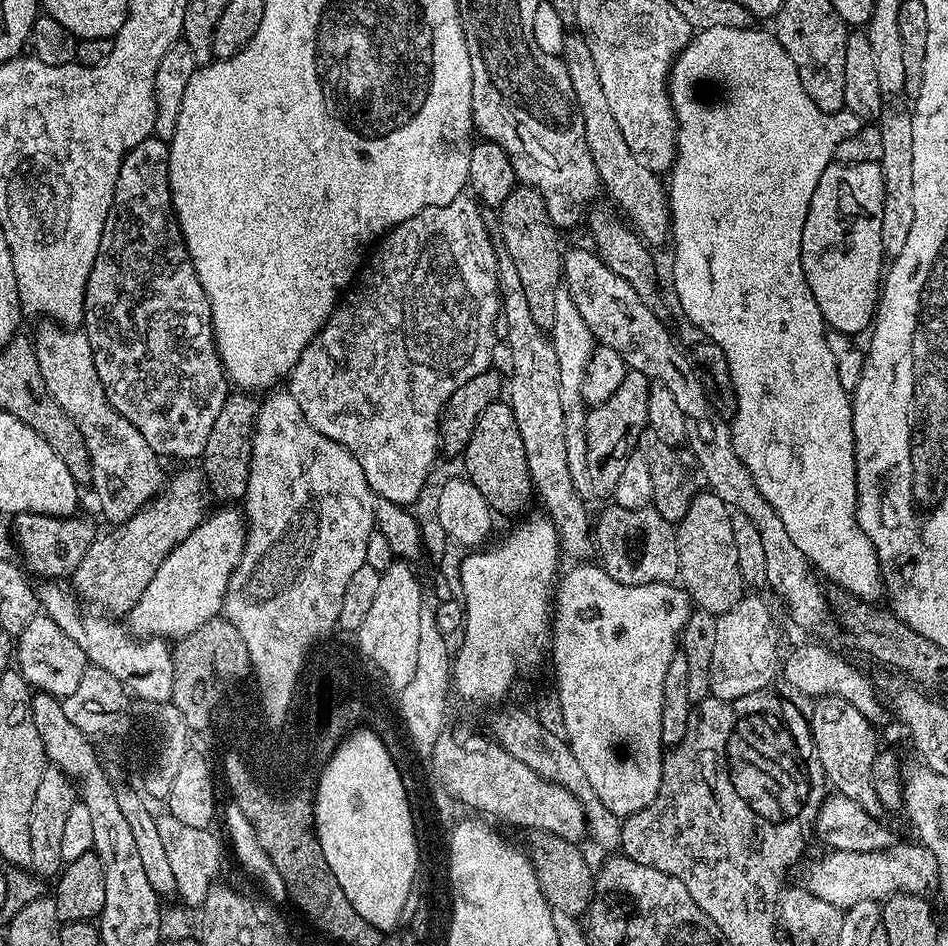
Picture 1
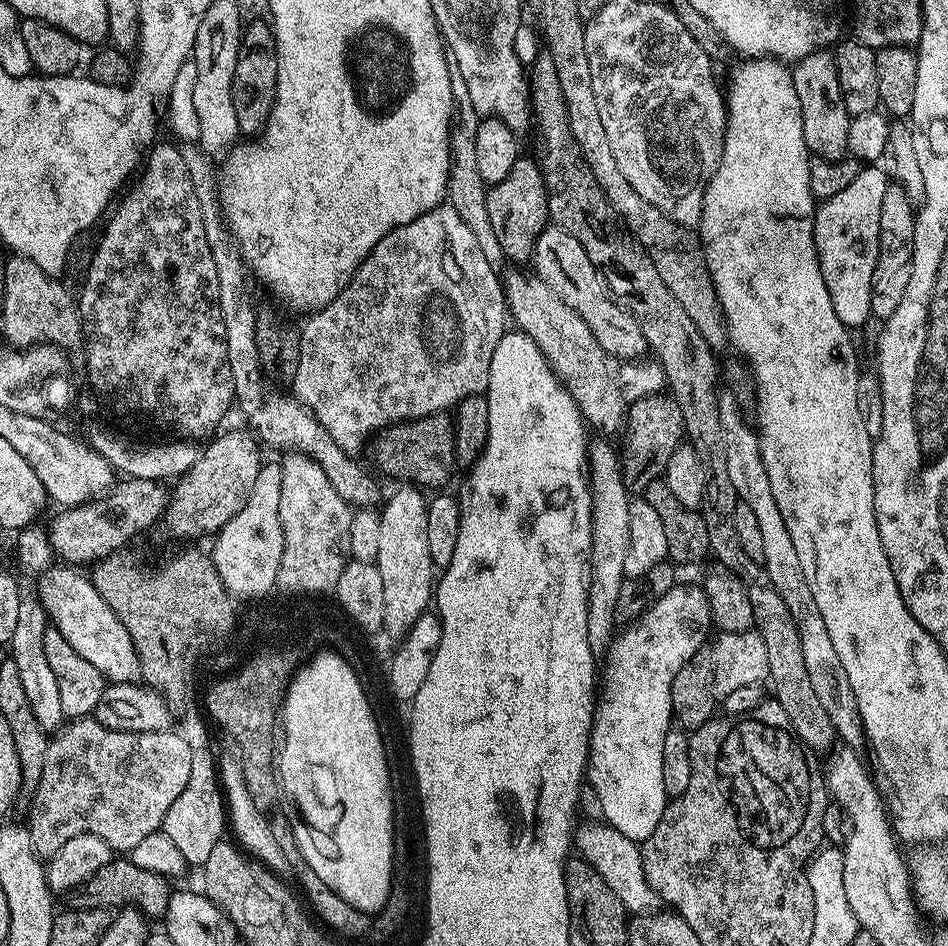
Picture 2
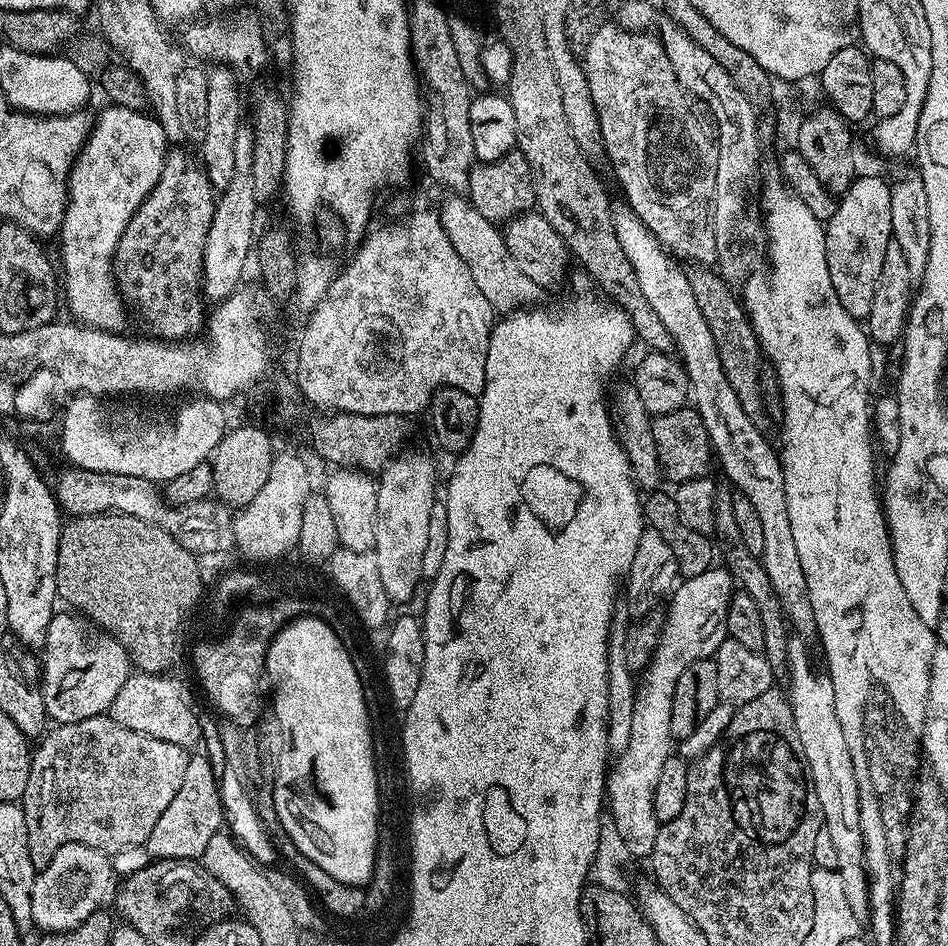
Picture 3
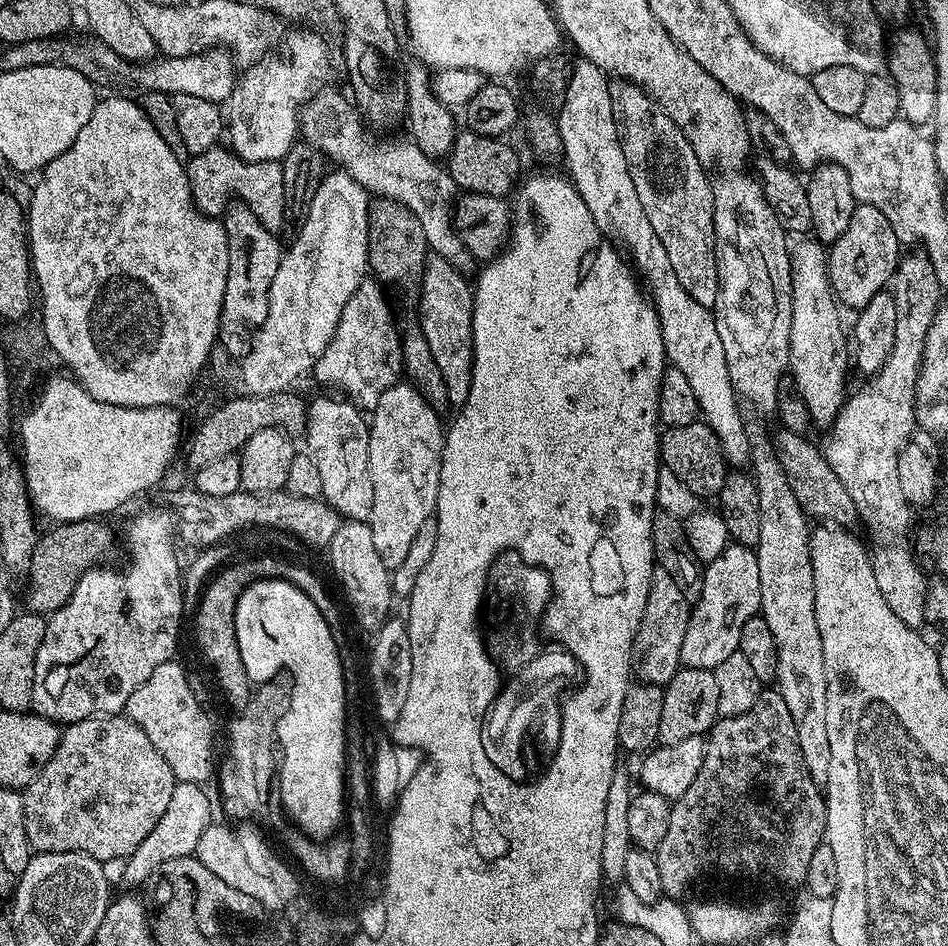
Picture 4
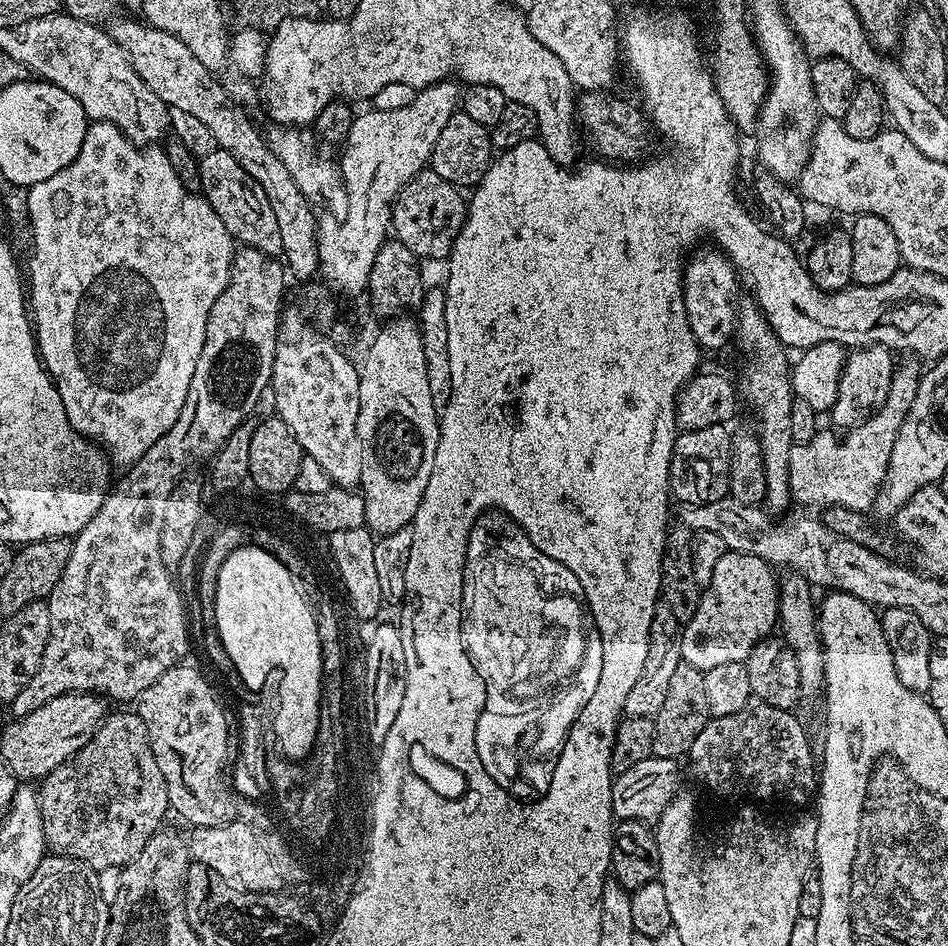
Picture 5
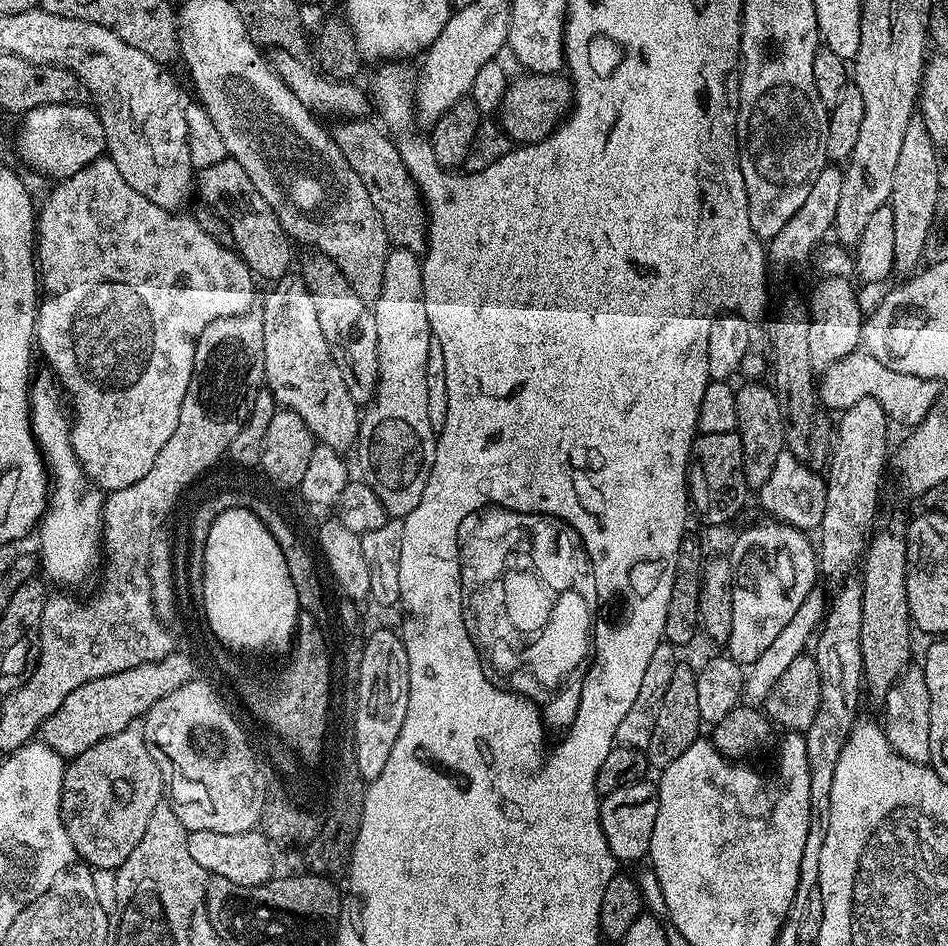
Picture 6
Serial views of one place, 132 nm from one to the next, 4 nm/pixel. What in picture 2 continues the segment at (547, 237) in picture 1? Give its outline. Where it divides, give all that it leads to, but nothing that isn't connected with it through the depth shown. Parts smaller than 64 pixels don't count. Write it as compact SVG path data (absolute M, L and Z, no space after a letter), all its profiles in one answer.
M527 158L516 161L514 170L502 178L502 182L491 185L488 188L486 206L490 210L490 224L498 234L498 242L502 242L505 261L516 266L533 259L536 243L549 227L548 215L548 186L543 171L536 169L536 164Z

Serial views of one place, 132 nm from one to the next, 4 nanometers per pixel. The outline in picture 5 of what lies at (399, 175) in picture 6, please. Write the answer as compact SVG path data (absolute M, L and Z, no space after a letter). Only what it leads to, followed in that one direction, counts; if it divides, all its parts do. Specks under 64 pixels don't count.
M425 170L414 174L414 178L410 182L406 182L403 190L396 195L396 201L392 203L392 222L390 232L395 239L398 239L406 246L406 250L410 250L421 261L440 260L452 254L452 244L458 238L458 234L462 230L462 226L468 217L468 200L465 193L459 188L455 188L450 182L446 182L446 178L438 178L438 174L434 174L431 170Z

